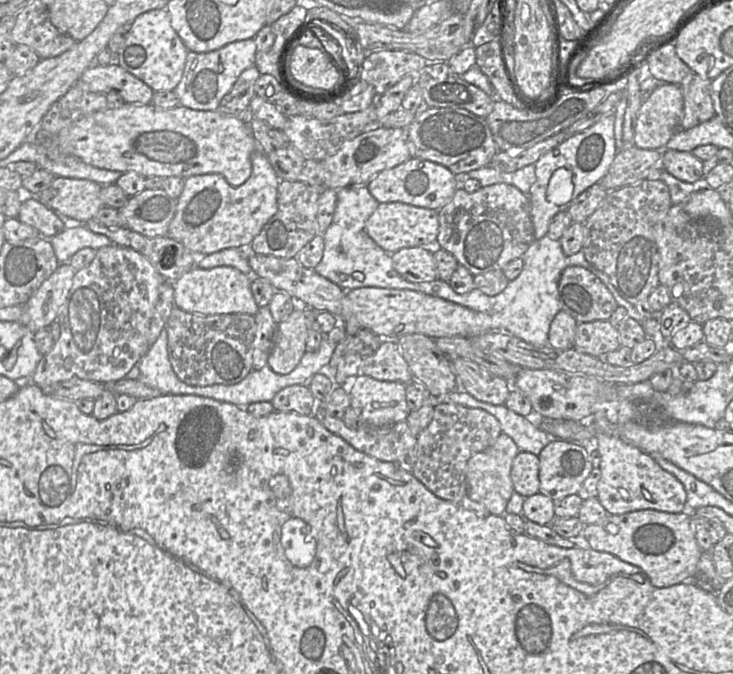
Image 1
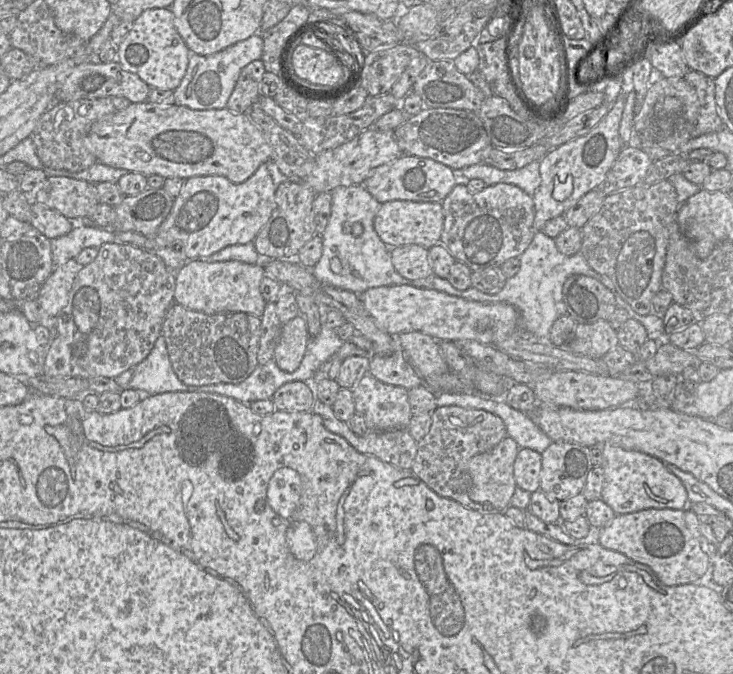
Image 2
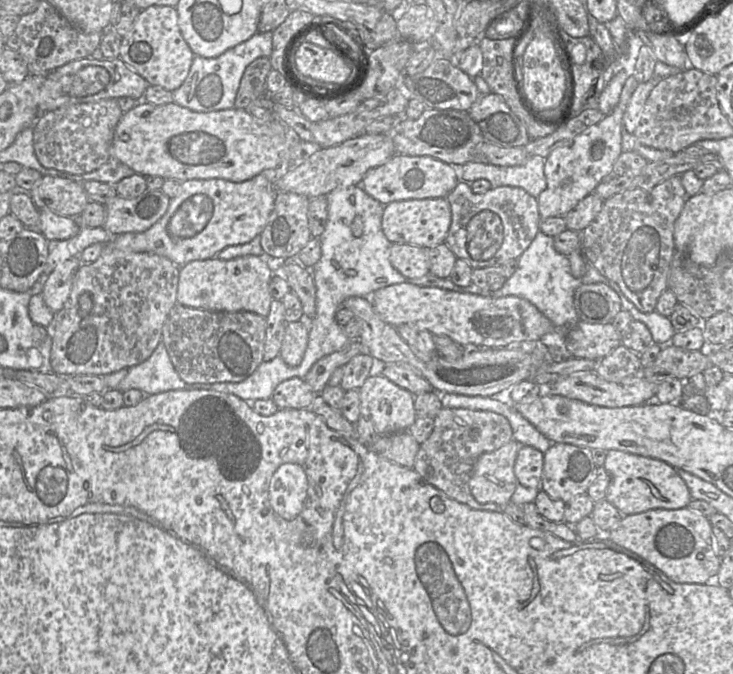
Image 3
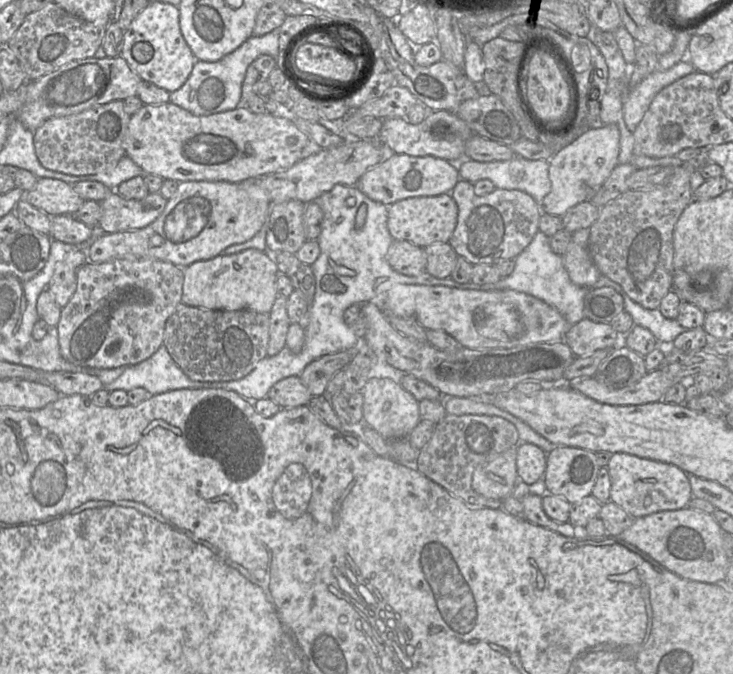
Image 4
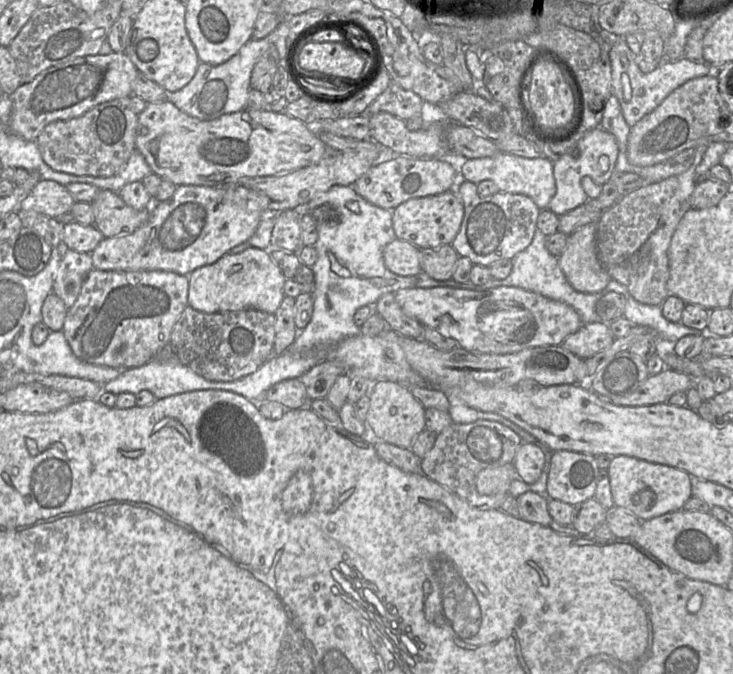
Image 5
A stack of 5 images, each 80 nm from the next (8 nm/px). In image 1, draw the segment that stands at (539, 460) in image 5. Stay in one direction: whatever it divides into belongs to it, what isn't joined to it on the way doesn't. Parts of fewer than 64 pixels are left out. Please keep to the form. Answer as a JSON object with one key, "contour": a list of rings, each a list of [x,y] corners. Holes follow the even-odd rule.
{"contour":[[[520,451],[511,466],[511,480],[514,491],[527,498],[539,492],[539,457]]]}

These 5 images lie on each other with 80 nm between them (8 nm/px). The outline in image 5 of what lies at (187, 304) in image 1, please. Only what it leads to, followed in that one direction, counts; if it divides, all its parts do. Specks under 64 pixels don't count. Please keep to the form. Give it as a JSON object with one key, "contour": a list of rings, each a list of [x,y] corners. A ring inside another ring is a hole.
{"contour":[[[249,247],[240,253],[227,253],[215,263],[195,269],[188,277],[188,305],[205,313],[253,308],[274,314],[285,296],[286,277],[268,249]]]}

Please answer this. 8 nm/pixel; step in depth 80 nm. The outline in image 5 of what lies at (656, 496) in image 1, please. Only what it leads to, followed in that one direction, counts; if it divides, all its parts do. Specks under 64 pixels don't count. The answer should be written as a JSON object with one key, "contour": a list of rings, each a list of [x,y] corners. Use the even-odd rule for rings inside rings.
{"contour":[[[618,455],[607,468],[614,506],[646,521],[663,514],[683,509],[692,497],[690,475],[678,468]]]}

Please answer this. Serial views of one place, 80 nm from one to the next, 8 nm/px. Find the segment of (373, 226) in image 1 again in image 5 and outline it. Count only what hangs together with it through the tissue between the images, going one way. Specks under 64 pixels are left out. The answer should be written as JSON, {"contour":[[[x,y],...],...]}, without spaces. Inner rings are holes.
{"contour":[[[451,190],[432,196],[412,198],[392,211],[393,230],[397,239],[412,243],[420,250],[451,244],[460,230],[464,206],[458,193]]]}

